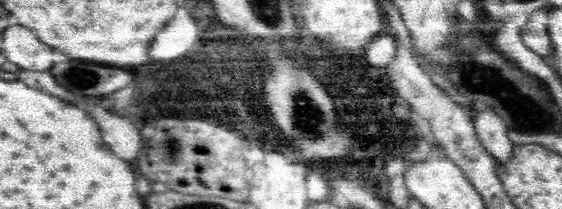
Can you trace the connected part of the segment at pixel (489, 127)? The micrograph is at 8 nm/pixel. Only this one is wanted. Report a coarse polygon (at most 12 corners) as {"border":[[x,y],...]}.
{"border":[[492,108],[473,112],[476,135],[497,163],[512,159],[506,122]]}

